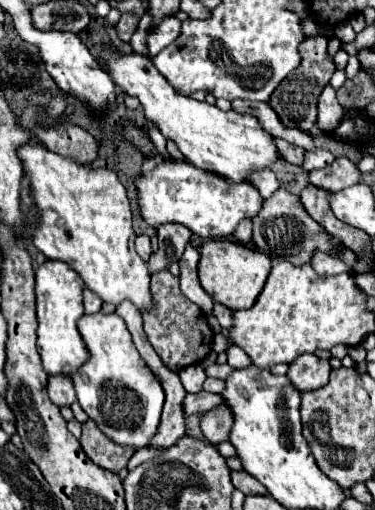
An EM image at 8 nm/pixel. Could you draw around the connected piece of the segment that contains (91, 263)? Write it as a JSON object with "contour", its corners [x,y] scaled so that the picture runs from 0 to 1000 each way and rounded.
{"contour":[[[59,282],[53,290],[48,290],[48,310],[53,310],[53,318],[59,318],[59,325],[64,325],[64,341],[80,349],[80,369],[85,369],[85,380],[91,380],[91,388],[96,388],[96,408],[101,408],[101,431],[96,431],[96,439],[91,439],[91,451],[85,451],[85,475],[91,475],[91,482],[123,502],[123,506],[133,506],[133,510],[165,510],[165,514],[176,514],[181,522],[192,522],[197,529],[208,529],[208,537],[219,541],[219,549],[224,549],[224,557],[229,557],[229,565],[240,565],[240,569],[251,569],[277,592],[299,592],[299,596],[320,596],[325,588],[347,588],[373,612],[389,612],[389,608],[400,608],[400,600],[405,600],[405,592],[400,592],[400,537],[395,537],[395,525],[389,525],[389,518],[384,518],[384,510],[363,498],[363,490],[352,486],[352,416],[347,416],[347,392],[341,392],[341,384],[336,384],[336,373],[331,373],[331,365],[325,365],[325,357],[315,353],[315,345],[299,337],[299,333],[283,333],[283,329],[261,329],[261,333],[251,333],[251,329],[240,329],[240,325],[219,325],[219,322],[208,322],[208,318],[192,318],[192,310],[171,310],[171,306],[155,306],[155,302],[139,302],[133,294],[123,294],[112,282]]]}

